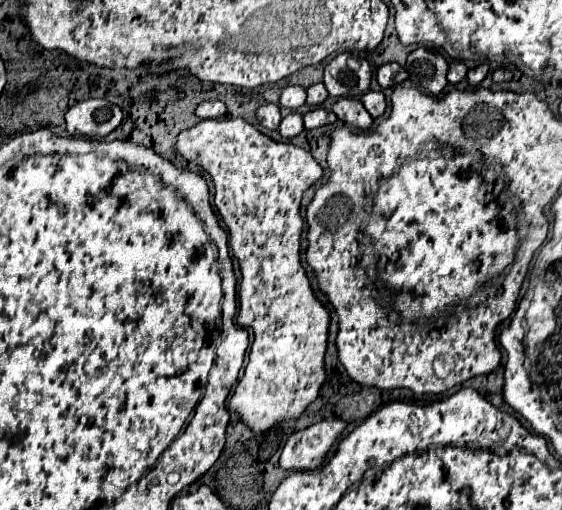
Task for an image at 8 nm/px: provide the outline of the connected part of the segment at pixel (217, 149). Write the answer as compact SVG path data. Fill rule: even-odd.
M204 119L178 135L176 153L180 153L186 161L200 165L212 177L214 205L228 227L230 247L240 265L242 281L236 321L240 327L252 329L254 343L244 377L230 397L228 409L236 413L252 433L260 435L280 423L296 421L304 409L320 397L326 383L324 355L328 345L330 311L314 295L306 269L300 261L300 239L304 227L300 201L304 191L322 179L324 171L308 151L292 143L278 143L244 119Z

